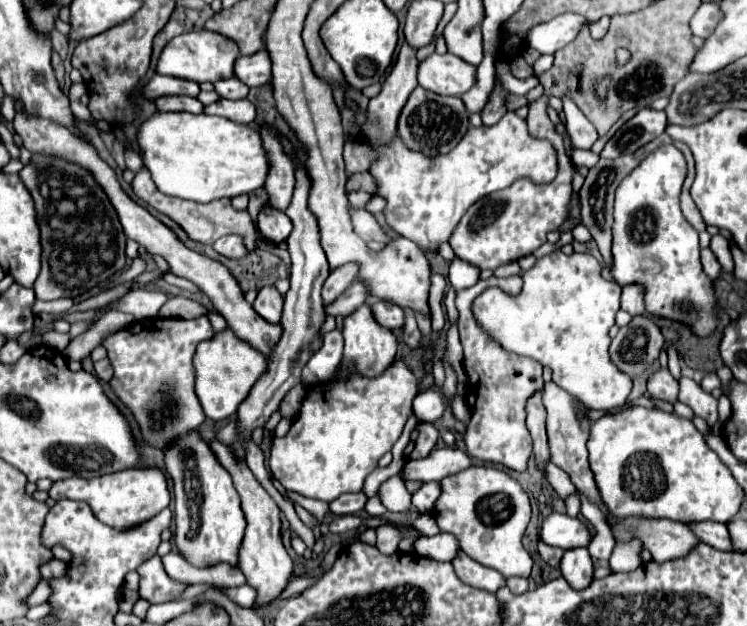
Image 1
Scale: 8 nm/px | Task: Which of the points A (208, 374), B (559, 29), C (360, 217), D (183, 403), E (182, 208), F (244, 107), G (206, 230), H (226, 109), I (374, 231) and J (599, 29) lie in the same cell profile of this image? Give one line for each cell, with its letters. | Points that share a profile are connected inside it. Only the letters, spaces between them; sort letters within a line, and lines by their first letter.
A
B
C I
D
E G
F H
J

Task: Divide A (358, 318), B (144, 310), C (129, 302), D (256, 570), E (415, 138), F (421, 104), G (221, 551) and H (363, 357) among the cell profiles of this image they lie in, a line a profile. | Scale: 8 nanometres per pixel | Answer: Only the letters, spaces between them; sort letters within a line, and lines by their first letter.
A H
B C
D
E F
G

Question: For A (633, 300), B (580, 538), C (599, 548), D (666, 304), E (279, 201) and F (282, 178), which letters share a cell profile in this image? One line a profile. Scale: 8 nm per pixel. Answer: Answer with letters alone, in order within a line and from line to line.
A
B
C
D
E F

